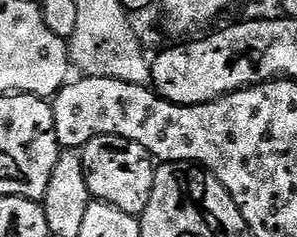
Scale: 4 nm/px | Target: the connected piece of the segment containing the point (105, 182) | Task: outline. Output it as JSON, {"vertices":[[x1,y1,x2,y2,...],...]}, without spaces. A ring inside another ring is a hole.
{"vertices":[[101,135,97,139,89,139,89,143,83,146,81,152,85,183,92,198,117,207,131,217,142,215,145,207,149,207,149,195,153,195,153,179,157,168,157,162,149,155,149,151,145,151,141,143,133,143,133,139]]}

